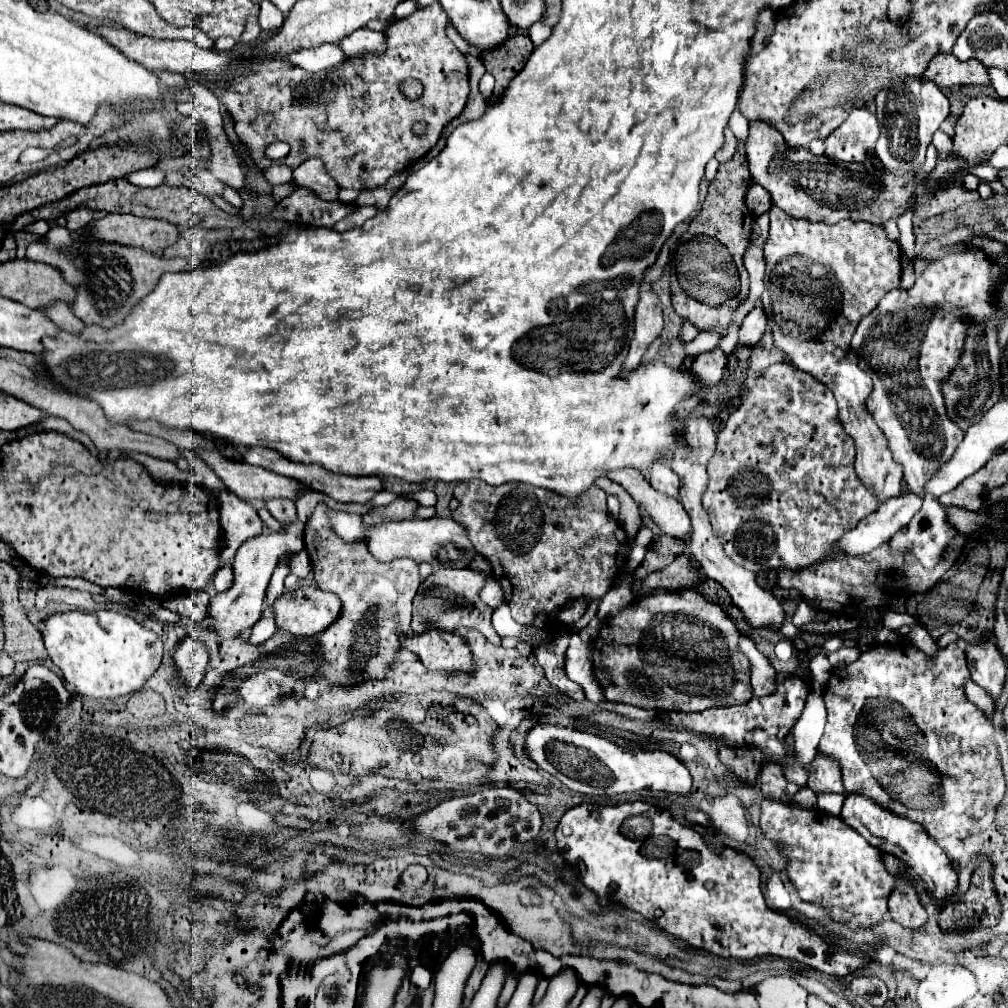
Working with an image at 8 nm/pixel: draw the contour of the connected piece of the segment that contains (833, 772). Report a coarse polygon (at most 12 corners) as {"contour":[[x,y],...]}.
{"contour":[[817,754],[809,766],[813,792],[843,793],[839,762]]}

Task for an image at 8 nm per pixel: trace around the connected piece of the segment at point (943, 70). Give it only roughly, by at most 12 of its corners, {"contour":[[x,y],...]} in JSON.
{"contour":[[945,52],[933,56],[925,78],[945,88],[991,86],[979,60],[961,62]]}

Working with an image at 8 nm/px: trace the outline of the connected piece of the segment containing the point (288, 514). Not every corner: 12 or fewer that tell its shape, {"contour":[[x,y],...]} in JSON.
{"contour":[[273,498],[267,502],[269,512],[287,524],[297,518],[293,500]]}

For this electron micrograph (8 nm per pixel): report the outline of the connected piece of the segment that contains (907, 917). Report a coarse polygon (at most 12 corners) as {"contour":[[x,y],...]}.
{"contour":[[895,876],[889,916],[909,928],[927,922],[907,876]]}

